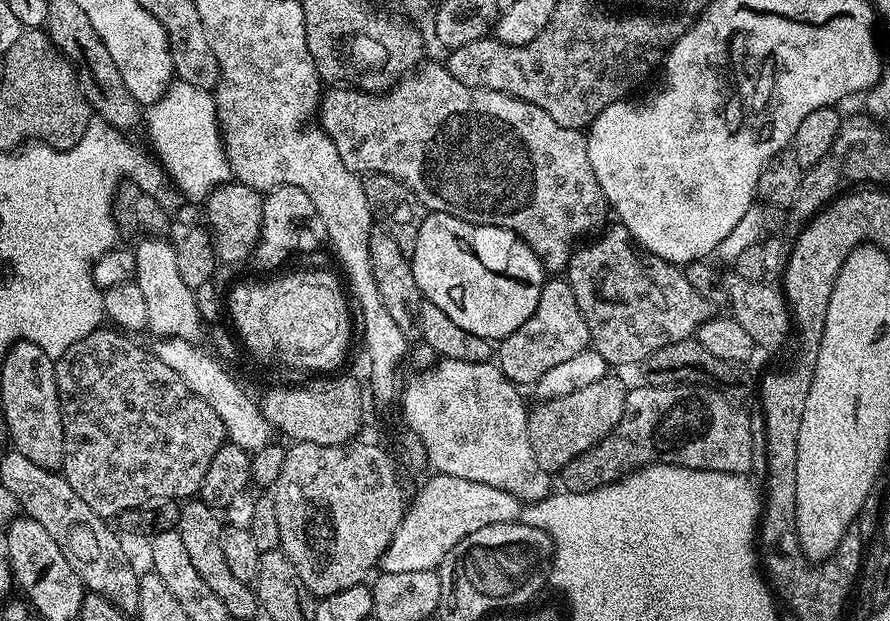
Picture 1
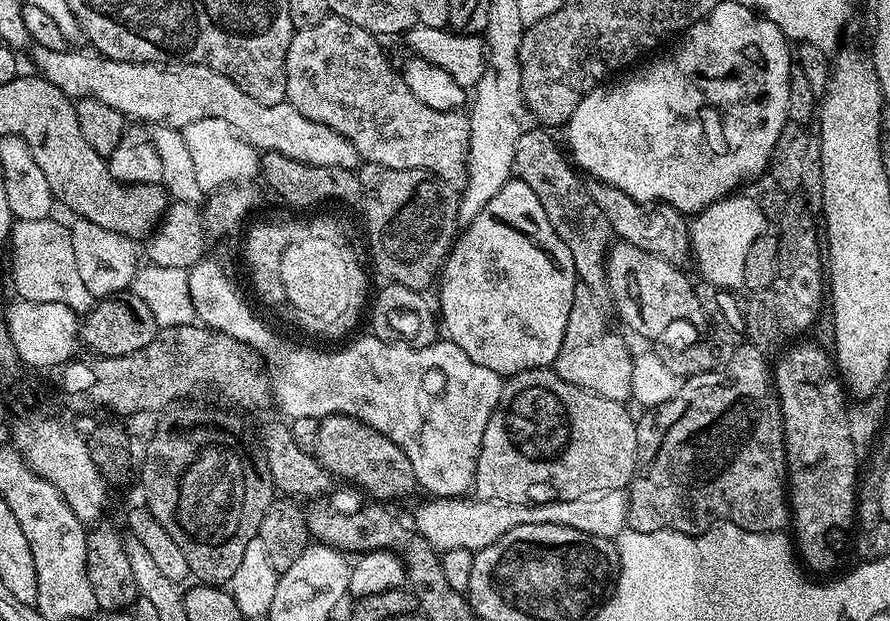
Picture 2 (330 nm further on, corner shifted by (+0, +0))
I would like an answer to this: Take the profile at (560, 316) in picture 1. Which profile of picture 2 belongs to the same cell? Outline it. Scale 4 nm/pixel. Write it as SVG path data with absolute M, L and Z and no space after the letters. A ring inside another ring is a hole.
M577 283L570 322L566 322L566 334L562 334L562 348L558 350L554 370L566 382L582 390L624 402L632 394L634 352L628 349L627 342L618 333L612 332L611 326L604 321L604 312L596 300L599 300L597 293L585 284Z

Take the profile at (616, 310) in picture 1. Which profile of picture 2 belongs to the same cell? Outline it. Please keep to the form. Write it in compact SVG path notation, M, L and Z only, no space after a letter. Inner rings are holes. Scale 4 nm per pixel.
M540 126L532 127L521 132L514 146L512 170L515 179L526 182L526 186L534 190L538 202L542 202L542 210L546 210L546 218L550 218L554 234L558 234L558 238L566 242L566 250L570 250L570 258L574 258L574 270L579 283L585 284L597 294L603 293L606 288L604 265L608 258L608 249L614 243L610 222L606 222L602 210L594 206L594 198L590 198L582 180L580 184L581 175L566 159L562 148L560 153L555 138L548 133L551 131Z

